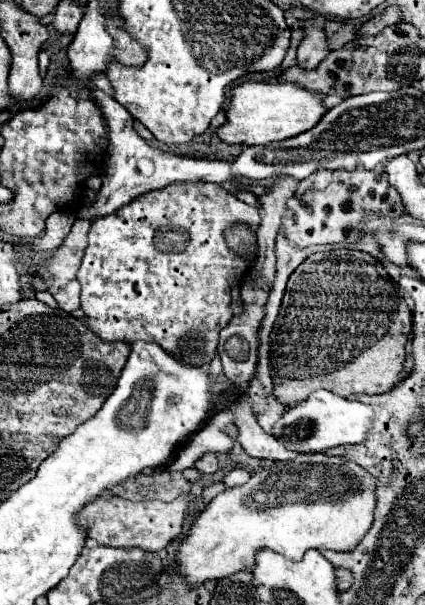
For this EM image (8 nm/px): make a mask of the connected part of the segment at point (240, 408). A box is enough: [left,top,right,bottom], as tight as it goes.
[233,397,297,461]

